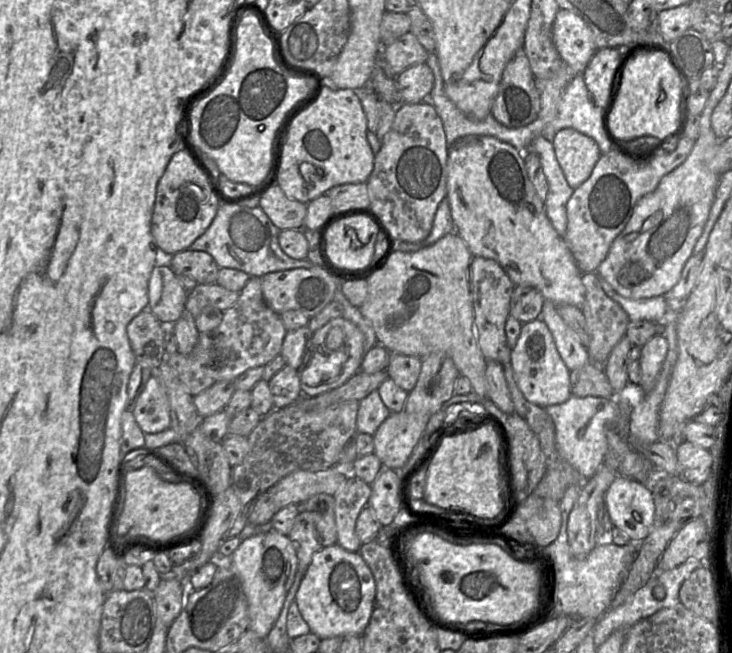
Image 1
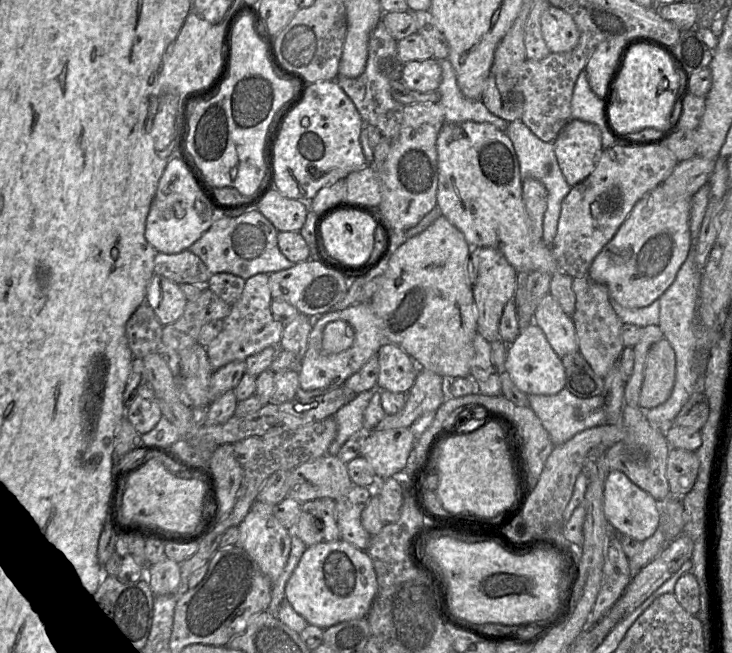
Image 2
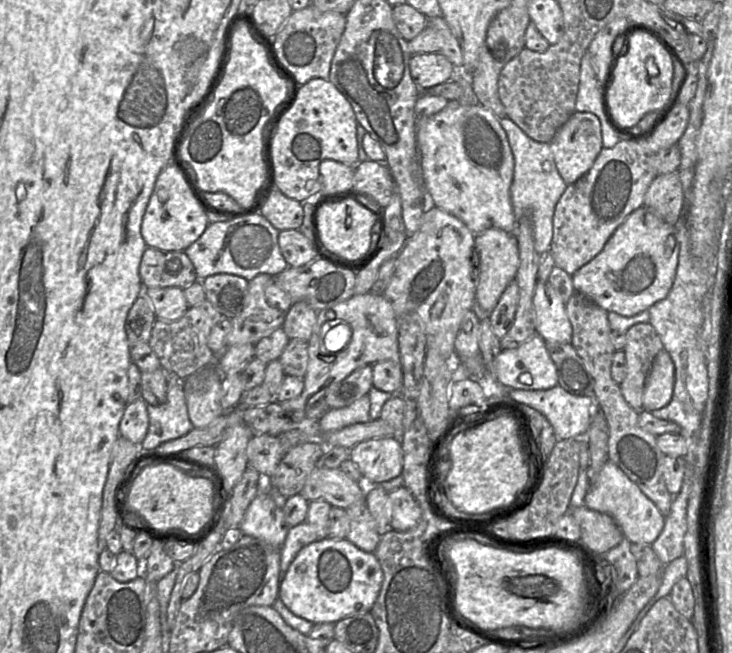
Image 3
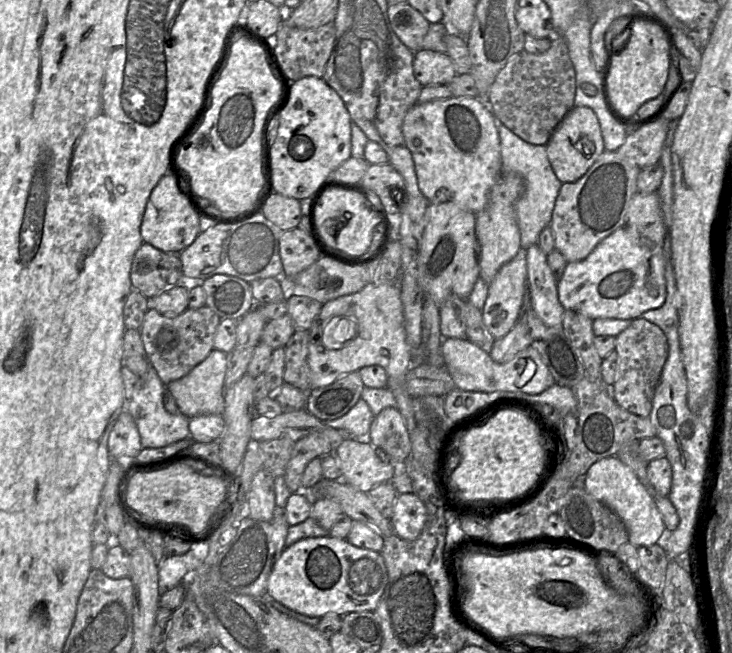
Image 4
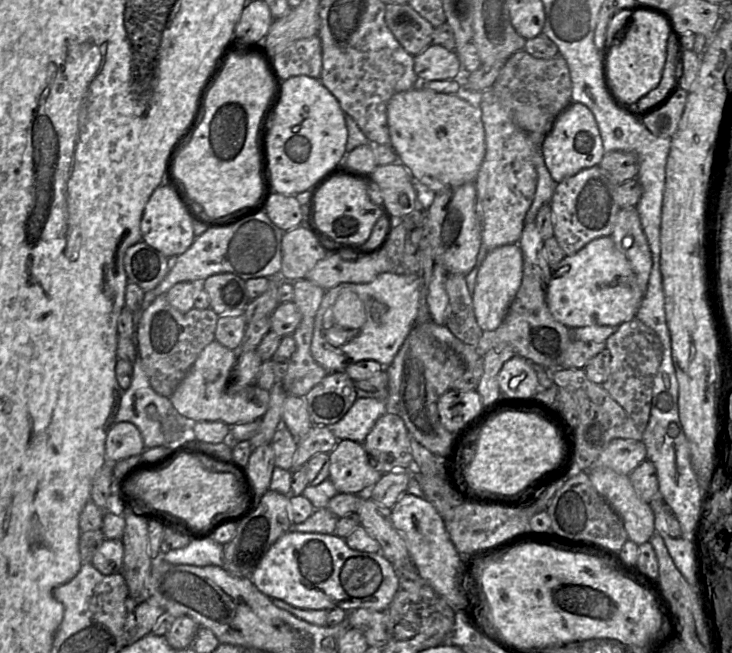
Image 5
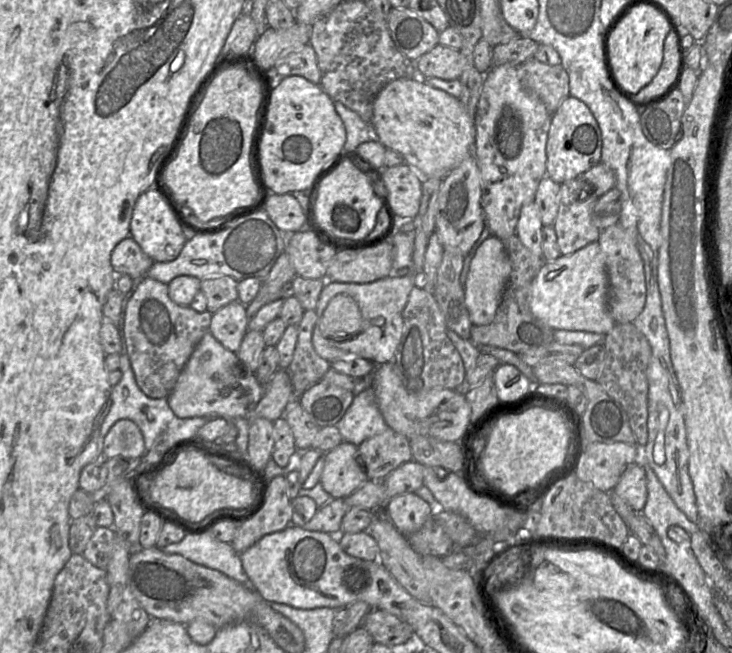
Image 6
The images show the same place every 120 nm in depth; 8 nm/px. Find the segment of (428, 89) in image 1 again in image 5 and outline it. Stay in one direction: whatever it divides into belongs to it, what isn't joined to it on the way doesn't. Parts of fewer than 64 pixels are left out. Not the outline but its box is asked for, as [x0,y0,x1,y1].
[414,44,463,81]

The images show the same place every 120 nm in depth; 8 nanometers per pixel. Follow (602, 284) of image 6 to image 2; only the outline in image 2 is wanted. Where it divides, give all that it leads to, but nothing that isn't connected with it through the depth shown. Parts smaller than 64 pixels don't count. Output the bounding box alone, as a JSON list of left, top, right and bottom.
[587,184,692,308]

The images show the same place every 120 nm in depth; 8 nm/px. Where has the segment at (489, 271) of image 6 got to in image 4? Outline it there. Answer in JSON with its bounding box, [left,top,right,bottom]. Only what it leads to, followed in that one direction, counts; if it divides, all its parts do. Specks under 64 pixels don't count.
[482,247,526,340]

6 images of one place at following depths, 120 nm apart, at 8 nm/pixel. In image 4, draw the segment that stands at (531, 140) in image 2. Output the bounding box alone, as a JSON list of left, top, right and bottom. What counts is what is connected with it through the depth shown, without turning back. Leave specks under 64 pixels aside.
[497,122,563,250]

